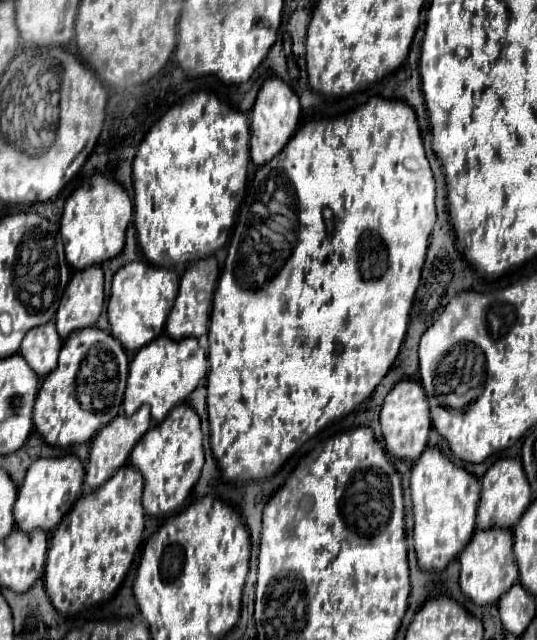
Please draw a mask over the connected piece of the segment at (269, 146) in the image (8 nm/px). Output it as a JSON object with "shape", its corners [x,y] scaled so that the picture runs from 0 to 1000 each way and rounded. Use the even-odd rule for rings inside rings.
{"shape":[[[501,122],[490,138],[482,141],[479,159],[467,172],[467,250],[482,263],[490,253],[501,253],[527,228],[538,222],[538,216],[549,209],[557,197],[561,166],[553,147],[520,122]]]}

